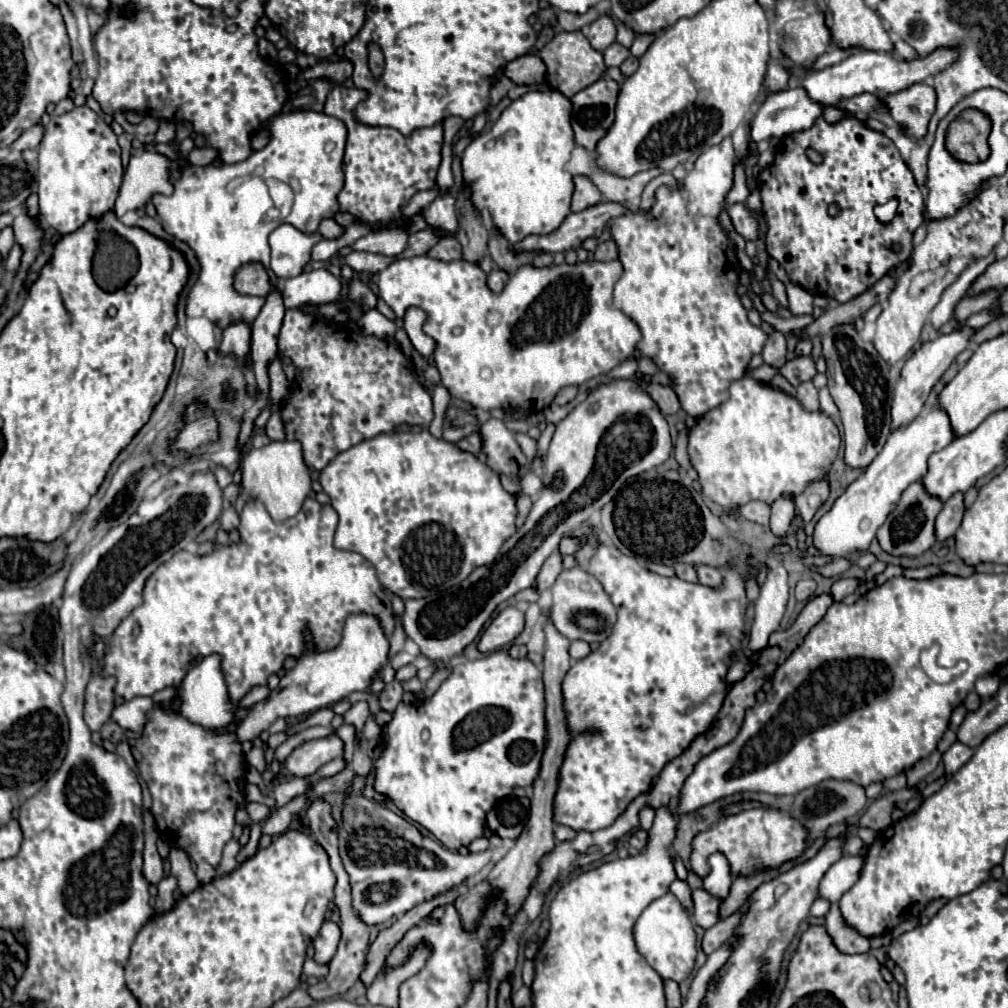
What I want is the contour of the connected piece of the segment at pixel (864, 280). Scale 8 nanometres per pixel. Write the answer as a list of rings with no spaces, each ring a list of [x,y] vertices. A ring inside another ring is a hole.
[[[846,114],[842,120],[830,124],[822,116],[816,118],[814,126],[792,136],[784,136],[774,150],[774,162],[758,174],[758,188],[762,196],[762,214],[768,224],[766,250],[786,270],[794,284],[800,284],[814,296],[826,296],[838,304],[846,304],[856,296],[868,292],[886,274],[898,270],[912,254],[912,238],[920,224],[924,224],[924,198],[914,182],[908,164],[900,158],[898,148],[882,132],[866,126],[864,120]],[[808,148],[816,148],[822,154],[822,164],[812,164],[806,156]],[[890,198],[902,202],[902,216],[896,216],[892,224],[884,226],[874,216],[876,202],[882,204]],[[828,204],[838,204],[838,216],[828,216]],[[892,244],[900,244],[902,250],[896,254],[890,250]]]

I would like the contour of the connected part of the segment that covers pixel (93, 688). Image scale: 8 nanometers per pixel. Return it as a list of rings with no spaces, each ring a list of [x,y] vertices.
[[[96,672],[92,674],[86,686],[86,706],[84,720],[92,732],[98,732],[108,720],[114,708],[114,678],[102,678]]]

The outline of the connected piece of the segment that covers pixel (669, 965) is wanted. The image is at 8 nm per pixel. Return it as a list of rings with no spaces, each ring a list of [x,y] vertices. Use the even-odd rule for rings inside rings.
[[[668,892],[656,900],[652,900],[646,910],[640,914],[634,926],[634,940],[646,962],[664,978],[682,982],[694,968],[696,960],[696,934],[690,924],[688,912],[682,908],[678,898]]]

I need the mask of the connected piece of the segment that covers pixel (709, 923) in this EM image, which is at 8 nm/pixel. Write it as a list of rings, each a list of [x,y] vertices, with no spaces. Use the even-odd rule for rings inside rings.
[[[694,890],[692,902],[694,902],[694,924],[702,928],[712,928],[718,922],[720,900],[716,900],[714,896],[708,896],[708,892],[704,890]]]

